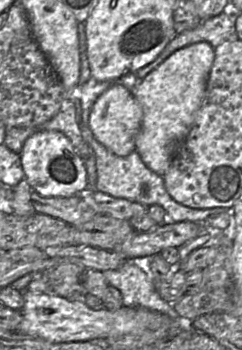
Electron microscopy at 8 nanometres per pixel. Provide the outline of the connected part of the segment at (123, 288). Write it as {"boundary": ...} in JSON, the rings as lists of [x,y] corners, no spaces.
{"boundary":[[[149,258],[126,259],[118,268],[101,272],[109,285],[120,290],[124,306],[145,307],[176,319],[179,315],[173,305],[166,302],[155,288],[149,270]]]}

